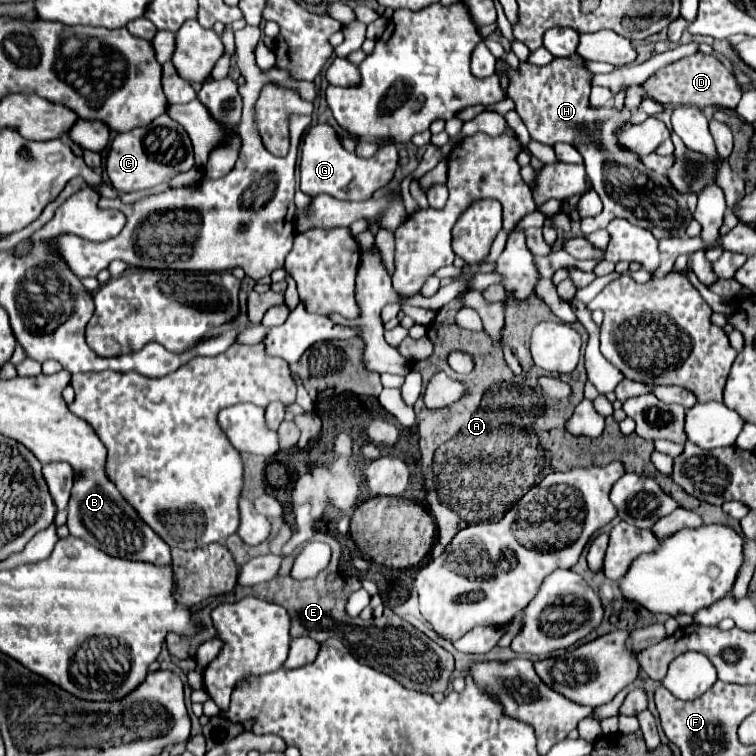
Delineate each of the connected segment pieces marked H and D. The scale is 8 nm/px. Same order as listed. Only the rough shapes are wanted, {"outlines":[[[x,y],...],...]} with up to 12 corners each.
{"outlines":[[[578,54],[510,68],[508,96],[538,142],[570,142],[612,218],[688,224],[684,194],[616,144],[626,122],[590,108]],[[698,52],[630,86],[626,110],[644,98],[736,110],[736,76]]]}

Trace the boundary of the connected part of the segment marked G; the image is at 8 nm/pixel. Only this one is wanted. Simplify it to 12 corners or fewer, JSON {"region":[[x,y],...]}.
{"region":[[328,124],[302,140],[300,190],[368,200],[392,182],[398,152],[342,148]]}

